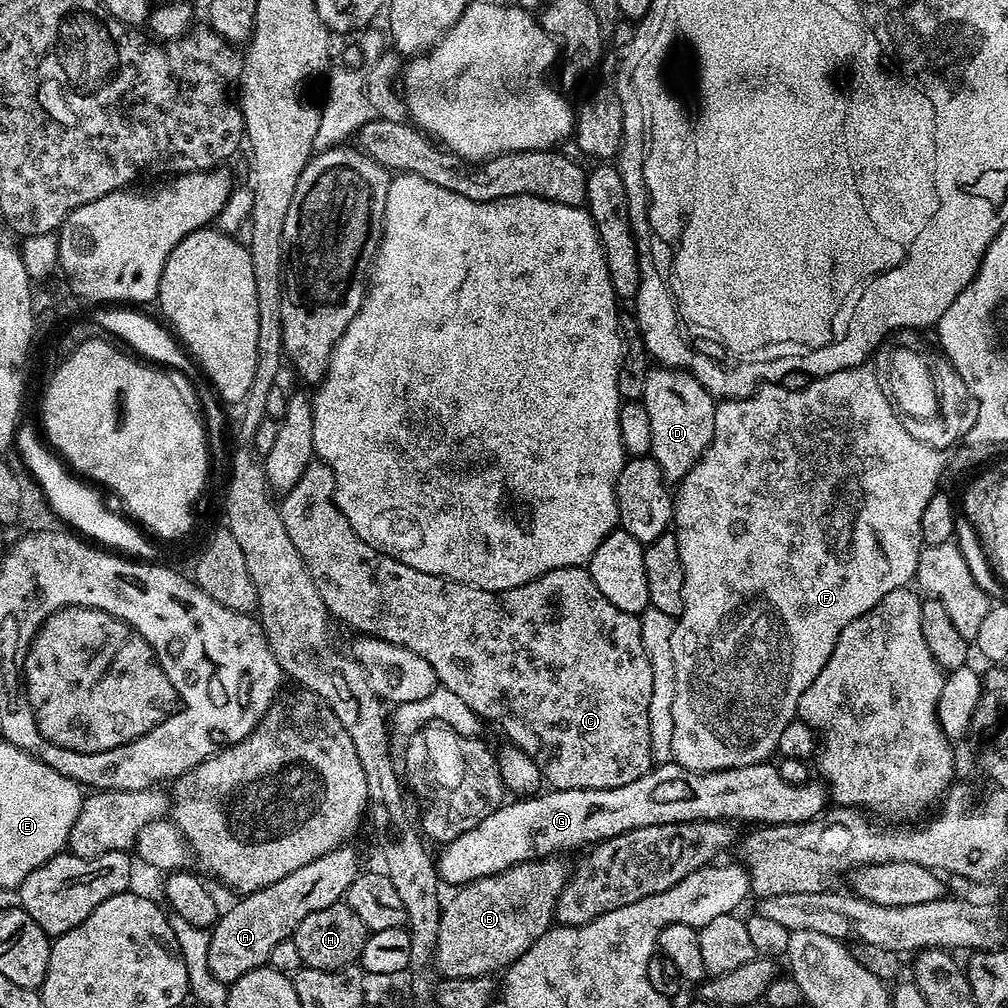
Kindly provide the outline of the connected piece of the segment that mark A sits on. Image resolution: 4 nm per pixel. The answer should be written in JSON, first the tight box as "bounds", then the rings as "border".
{"bounds":[209,846,361,986],"border":[[[341,846],[322,854],[322,858],[314,858],[314,862],[306,862],[306,866],[298,866],[294,874],[286,874],[286,878],[270,886],[241,895],[240,901],[229,912],[227,909],[209,931],[210,974],[224,985],[230,986],[235,980],[242,978],[242,974],[250,974],[250,970],[265,967],[270,953],[274,951],[274,946],[278,946],[278,942],[289,939],[298,922],[306,918],[306,914],[314,914],[314,910],[326,910],[326,906],[339,904],[347,897],[350,882],[354,882],[361,868],[360,860],[356,857],[352,846]]]}

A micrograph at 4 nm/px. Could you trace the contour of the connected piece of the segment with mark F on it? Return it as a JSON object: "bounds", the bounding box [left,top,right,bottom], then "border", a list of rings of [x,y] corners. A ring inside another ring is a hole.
{"bounds":[670,366,949,772],"border":[[[860,366],[838,370],[828,376],[812,378],[809,385],[802,390],[786,390],[780,383],[761,383],[755,390],[749,391],[747,396],[724,398],[717,403],[712,440],[708,443],[707,450],[698,458],[698,462],[684,475],[684,479],[680,481],[674,492],[672,522],[674,535],[678,542],[678,558],[682,558],[682,570],[684,571],[684,605],[682,606],[682,614],[675,617],[674,634],[670,638],[670,654],[674,658],[674,710],[672,711],[674,714],[674,742],[672,743],[672,760],[675,763],[681,764],[691,772],[721,772],[727,768],[745,768],[751,764],[763,764],[771,757],[768,756],[771,752],[775,753],[779,749],[782,730],[786,730],[789,722],[797,719],[796,707],[806,690],[806,686],[810,686],[810,682],[814,682],[814,678],[818,678],[822,666],[826,666],[830,654],[834,654],[834,646],[838,642],[842,630],[846,630],[846,626],[850,626],[850,622],[862,618],[870,609],[878,606],[878,602],[882,602],[882,598],[886,598],[886,594],[890,594],[890,590],[907,588],[915,581],[916,567],[918,566],[918,558],[922,547],[920,539],[922,534],[922,510],[926,510],[926,502],[930,502],[932,495],[941,487],[940,476],[942,480],[948,466],[948,458],[949,456],[934,454],[932,450],[924,448],[922,444],[918,444],[914,440],[908,440],[908,434],[896,424],[896,420],[888,412],[884,400],[880,396],[872,398],[872,373],[865,371]]]}

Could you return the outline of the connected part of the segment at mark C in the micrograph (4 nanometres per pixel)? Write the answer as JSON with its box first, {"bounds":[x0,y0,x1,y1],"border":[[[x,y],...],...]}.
{"bounds":[278,462,654,790],"border":[[[319,462],[309,464],[308,469],[302,474],[302,478],[298,478],[298,482],[294,482],[291,490],[283,493],[282,499],[279,501],[278,507],[280,510],[280,517],[282,518],[282,526],[286,526],[286,534],[290,534],[290,542],[294,542],[294,550],[298,550],[298,554],[302,554],[302,562],[306,566],[306,570],[310,574],[310,578],[314,578],[314,586],[318,586],[318,594],[322,594],[322,602],[328,607],[329,613],[333,617],[336,616],[344,624],[349,624],[353,628],[353,633],[363,634],[365,636],[376,636],[379,640],[385,640],[391,644],[400,644],[406,650],[414,650],[414,654],[418,654],[422,658],[426,658],[426,662],[430,662],[430,666],[434,666],[434,674],[437,681],[446,690],[454,690],[454,694],[458,694],[458,698],[462,698],[462,702],[466,702],[466,706],[470,706],[470,710],[474,710],[480,715],[481,720],[487,722],[489,725],[497,724],[506,735],[509,736],[511,743],[515,747],[520,748],[531,758],[540,771],[541,777],[545,781],[552,783],[549,784],[553,789],[561,788],[562,790],[610,790],[618,786],[626,786],[626,782],[638,782],[638,778],[642,778],[642,774],[652,771],[654,761],[652,759],[652,743],[650,742],[650,694],[654,690],[654,670],[650,666],[650,658],[646,654],[646,646],[642,642],[642,630],[640,629],[639,615],[631,612],[623,612],[618,610],[618,606],[614,606],[614,602],[606,602],[606,598],[602,595],[602,590],[598,590],[598,586],[594,586],[594,578],[590,578],[587,567],[581,566],[578,568],[559,568],[558,570],[550,570],[546,574],[542,574],[538,578],[534,578],[530,582],[526,582],[517,588],[511,588],[505,592],[487,592],[481,588],[475,588],[469,584],[463,584],[457,580],[447,580],[445,576],[435,576],[434,574],[426,574],[422,570],[414,570],[410,566],[406,566],[402,562],[398,562],[394,558],[390,558],[386,554],[382,554],[378,550],[374,550],[374,546],[370,546],[366,542],[362,542],[362,538],[358,538],[358,534],[354,534],[354,530],[350,526],[350,522],[346,518],[346,514],[342,514],[342,510],[338,510],[335,500],[332,495],[334,494],[334,474],[326,465]]]}

